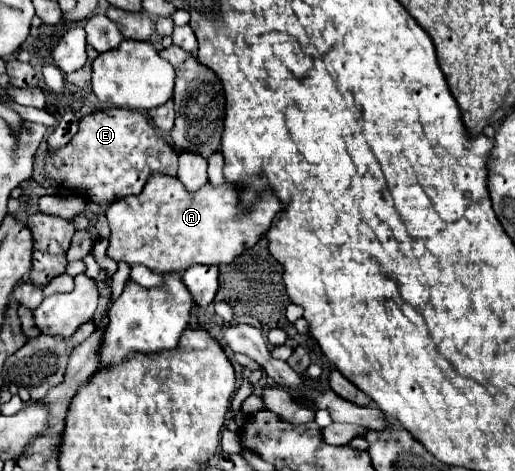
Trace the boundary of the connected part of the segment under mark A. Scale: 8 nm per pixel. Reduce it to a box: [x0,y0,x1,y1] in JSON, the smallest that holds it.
[107,175,283,273]

